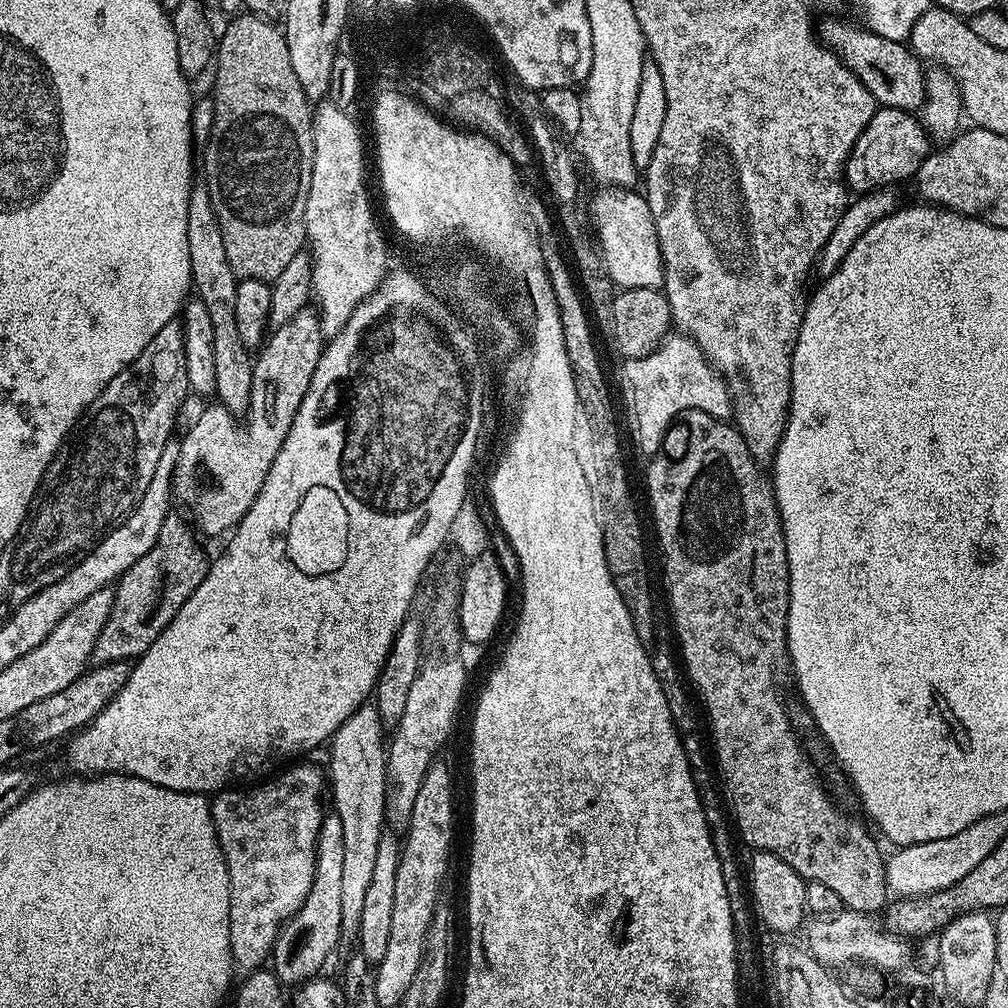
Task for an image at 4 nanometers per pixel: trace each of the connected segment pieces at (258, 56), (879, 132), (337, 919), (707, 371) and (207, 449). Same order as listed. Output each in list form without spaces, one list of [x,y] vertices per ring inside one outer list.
[[[240,14],[229,20],[232,21],[229,22],[228,29],[219,33],[214,61],[216,117],[212,127],[212,137],[208,139],[205,149],[207,152],[204,164],[208,174],[206,183],[214,206],[214,214],[222,226],[222,242],[226,245],[226,258],[230,258],[230,266],[234,270],[234,274],[240,280],[267,280],[271,282],[278,278],[278,274],[282,274],[282,270],[286,270],[286,265],[294,259],[294,254],[303,252],[306,248],[304,219],[306,218],[306,202],[310,194],[310,174],[312,173],[312,155],[314,154],[314,146],[312,145],[312,117],[314,112],[310,107],[307,94],[302,90],[302,82],[298,82],[298,74],[294,74],[294,66],[290,66],[290,50],[283,27],[279,23],[276,23],[277,25],[271,24],[268,21],[271,19],[264,14]]]
[[[877,107],[866,130],[858,134],[858,142],[844,164],[844,182],[853,193],[873,192],[875,188],[899,185],[899,180],[911,181],[922,162],[930,155],[930,137],[924,125],[911,112],[897,108]]]
[[[334,814],[325,815],[320,824],[320,837],[316,843],[316,873],[314,886],[306,894],[306,902],[293,914],[279,931],[274,949],[274,971],[281,985],[300,986],[319,977],[324,963],[332,956],[336,943],[342,940],[342,910],[344,909],[344,867],[346,842],[344,823]]]
[[[669,335],[661,343],[659,349],[650,353],[649,356],[641,356],[638,360],[625,359],[623,361],[624,384],[628,387],[624,400],[628,403],[628,416],[632,419],[632,440],[640,447],[644,458],[651,458],[661,451],[660,443],[665,443],[669,428],[673,427],[676,417],[686,410],[702,410],[706,414],[721,418],[731,417],[734,412],[734,404],[730,399],[730,392],[728,396],[727,386],[729,385],[725,377],[708,363],[704,351],[697,346],[691,336],[679,335]]]
[[[311,307],[302,309],[294,314],[294,318],[286,326],[275,329],[259,349],[252,365],[250,406],[243,417],[244,425],[240,428],[236,421],[239,419],[227,408],[215,406],[216,408],[206,409],[189,426],[188,433],[182,436],[176,475],[172,481],[172,494],[177,505],[180,503],[188,507],[187,515],[201,533],[204,531],[210,536],[229,533],[258,498],[266,482],[266,474],[270,474],[270,466],[274,466],[274,458],[278,458],[278,450],[282,450],[282,442],[286,442],[286,436],[290,434],[294,418],[302,406],[302,400],[306,398],[306,390],[310,390],[314,370],[325,347],[326,337],[320,328],[319,315]]]

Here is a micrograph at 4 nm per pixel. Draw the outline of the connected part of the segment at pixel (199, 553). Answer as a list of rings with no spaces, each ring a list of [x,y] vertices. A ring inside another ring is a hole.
[[[169,514],[162,522],[161,533],[158,534],[160,597],[150,601],[149,604],[144,604],[143,598],[138,593],[132,592],[132,584],[128,578],[121,579],[115,585],[116,601],[110,618],[106,618],[106,626],[102,626],[102,634],[98,634],[98,642],[92,651],[93,665],[113,664],[119,660],[128,662],[143,656],[145,650],[160,637],[162,630],[170,626],[174,614],[182,610],[182,602],[186,602],[186,598],[190,598],[190,594],[194,594],[194,590],[202,586],[202,578],[206,578],[208,573],[210,556],[204,553],[203,546],[196,541],[197,533],[193,525],[183,515],[181,516]]]

